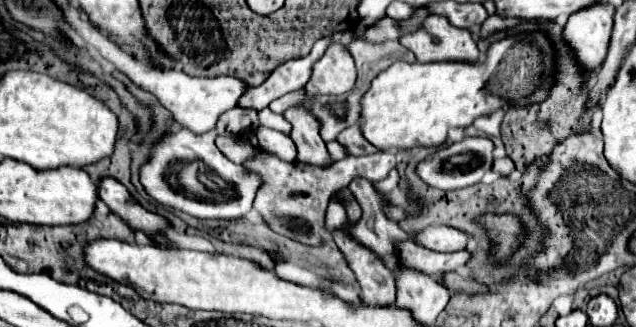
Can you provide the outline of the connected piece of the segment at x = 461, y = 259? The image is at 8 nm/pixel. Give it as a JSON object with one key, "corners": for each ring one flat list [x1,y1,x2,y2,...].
{"corners":[[399,241,395,243,395,249,399,253,399,263,409,269,417,269,429,277,455,271,459,265,465,265,469,261,467,251,455,251,455,253,435,253,421,245,415,245,413,241]]}

